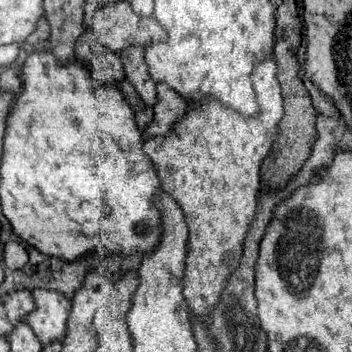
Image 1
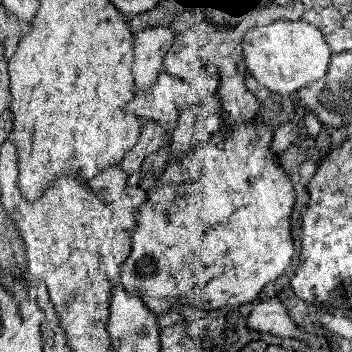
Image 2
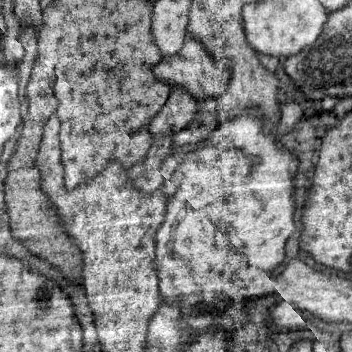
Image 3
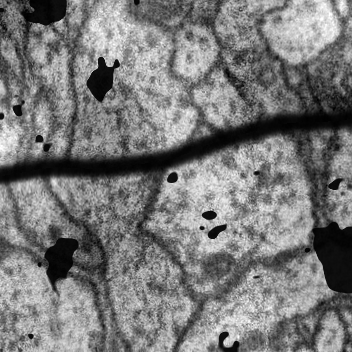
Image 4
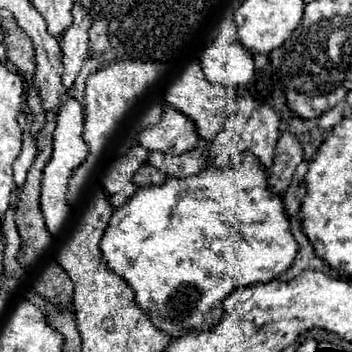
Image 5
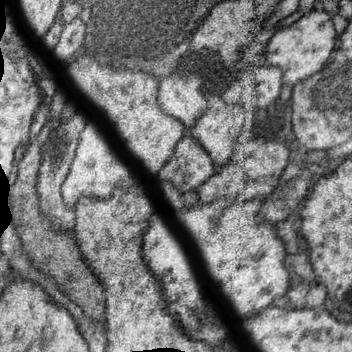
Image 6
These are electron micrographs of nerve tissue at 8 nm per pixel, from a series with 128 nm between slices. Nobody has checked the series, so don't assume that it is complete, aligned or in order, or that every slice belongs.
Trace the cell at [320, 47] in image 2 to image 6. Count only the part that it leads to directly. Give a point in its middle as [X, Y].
[303, 50]

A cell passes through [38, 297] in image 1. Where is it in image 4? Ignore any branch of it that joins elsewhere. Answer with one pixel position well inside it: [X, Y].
[331, 338]

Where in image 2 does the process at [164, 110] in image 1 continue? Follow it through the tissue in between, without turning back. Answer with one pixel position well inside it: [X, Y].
[112, 185]

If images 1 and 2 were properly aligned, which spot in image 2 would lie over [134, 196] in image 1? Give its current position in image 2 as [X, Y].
[166, 237]

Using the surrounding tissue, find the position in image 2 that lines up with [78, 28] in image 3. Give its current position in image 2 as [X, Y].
[51, 74]

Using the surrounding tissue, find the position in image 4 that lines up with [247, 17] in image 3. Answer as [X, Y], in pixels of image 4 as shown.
[273, 27]

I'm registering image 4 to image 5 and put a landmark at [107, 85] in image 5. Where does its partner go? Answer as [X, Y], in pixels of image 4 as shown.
[83, 73]

